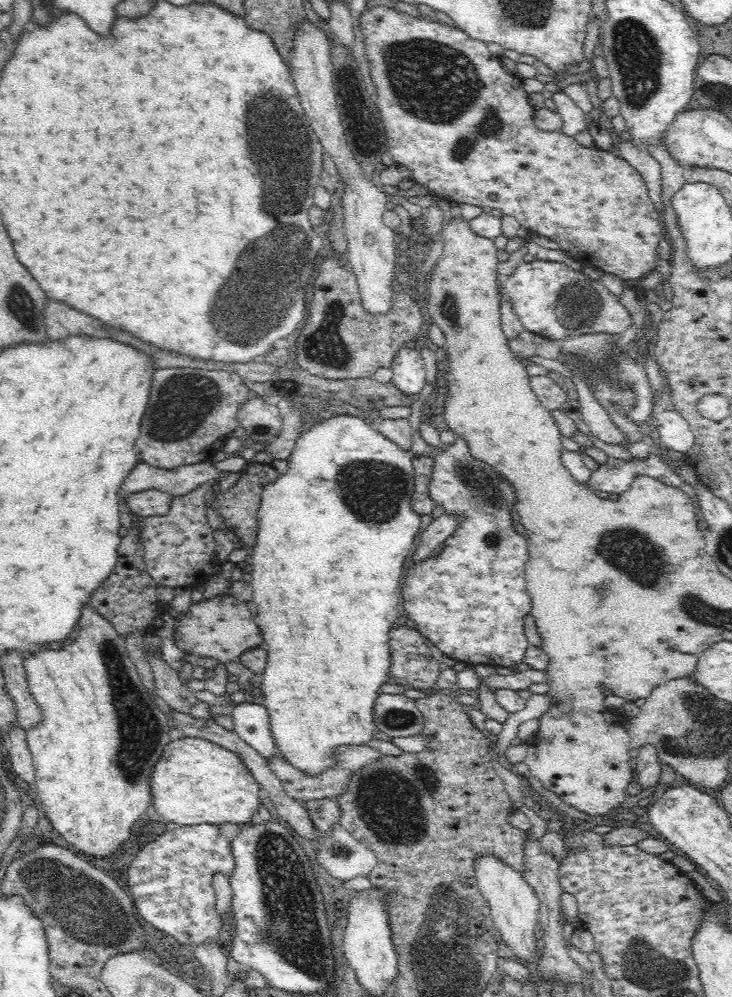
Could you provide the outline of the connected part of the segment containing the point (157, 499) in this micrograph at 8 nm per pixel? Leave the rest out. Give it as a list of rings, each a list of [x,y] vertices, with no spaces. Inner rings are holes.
[[[148,488],[148,490],[126,494],[125,500],[130,512],[148,517],[166,514],[171,505],[171,497],[160,489]]]

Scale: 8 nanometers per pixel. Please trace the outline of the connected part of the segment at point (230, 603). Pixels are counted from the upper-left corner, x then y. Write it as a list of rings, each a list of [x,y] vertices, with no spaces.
[[[231,594],[192,602],[189,610],[177,622],[174,631],[175,643],[185,654],[211,657],[224,664],[239,661],[238,656],[242,650],[252,646],[258,647],[261,640],[261,631],[246,605],[246,602],[237,600]]]

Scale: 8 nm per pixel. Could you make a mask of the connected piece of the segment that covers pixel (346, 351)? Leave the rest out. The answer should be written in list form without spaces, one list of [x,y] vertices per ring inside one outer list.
[[[330,255],[318,269],[318,278],[313,286],[314,296],[310,302],[310,309],[297,336],[298,364],[308,370],[310,374],[332,380],[374,378],[381,368],[391,369],[394,356],[402,348],[404,342],[419,339],[422,326],[427,323],[427,316],[422,311],[421,303],[416,296],[408,293],[394,292],[390,310],[383,315],[370,315],[360,305],[360,293],[354,283],[354,274],[347,268],[343,260],[334,260]]]

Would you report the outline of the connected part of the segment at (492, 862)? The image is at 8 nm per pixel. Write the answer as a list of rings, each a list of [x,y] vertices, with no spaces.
[[[485,856],[475,862],[477,887],[488,904],[489,918],[498,930],[500,941],[516,954],[517,960],[534,966],[540,957],[540,945],[536,941],[535,927],[538,923],[538,897],[534,889],[522,878],[522,873],[500,861],[498,857]]]

